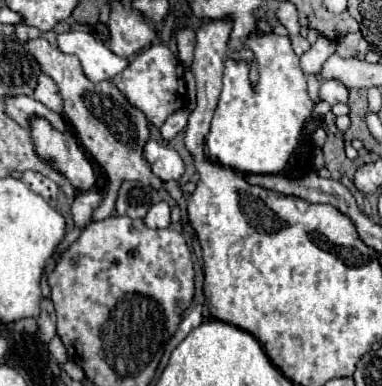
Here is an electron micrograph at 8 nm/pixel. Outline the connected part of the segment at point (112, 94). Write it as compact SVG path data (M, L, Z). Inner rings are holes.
M33 39L27 43L27 51L37 59L43 73L55 79L61 97L63 97L63 115L67 115L71 127L77 131L81 145L95 157L95 161L105 171L108 184L103 195L103 201L93 211L93 221L107 219L115 211L115 199L121 183L125 179L137 179L153 189L165 189L165 183L153 175L149 163L143 157L143 147L149 141L149 121L147 117L133 107L127 97L115 87L111 81L93 83L85 77L77 57L61 53L57 45L49 43L47 39Z

